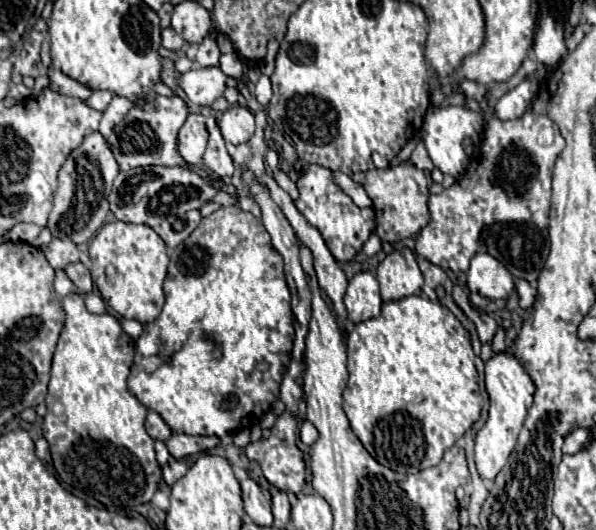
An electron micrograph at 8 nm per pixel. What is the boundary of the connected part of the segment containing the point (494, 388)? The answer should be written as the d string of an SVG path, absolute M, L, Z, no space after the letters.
M497 353L497 355L493 355L493 359L489 359L485 363L485 387L489 393L491 407L489 407L489 417L487 417L485 425L481 427L481 431L475 437L475 465L483 479L493 481L497 477L497 473L501 471L501 467L507 463L507 457L511 455L511 451L517 443L517 437L519 437L519 431L523 429L527 411L533 403L535 385L513 355Z

